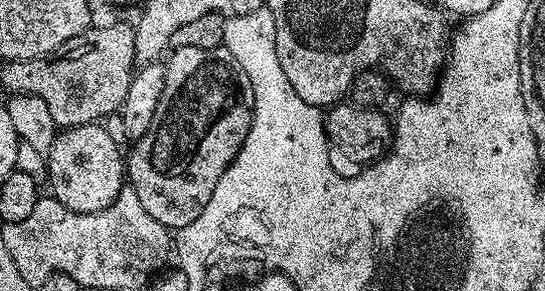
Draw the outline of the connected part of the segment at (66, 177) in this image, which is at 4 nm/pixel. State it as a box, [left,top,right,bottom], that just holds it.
[47,123,127,214]

